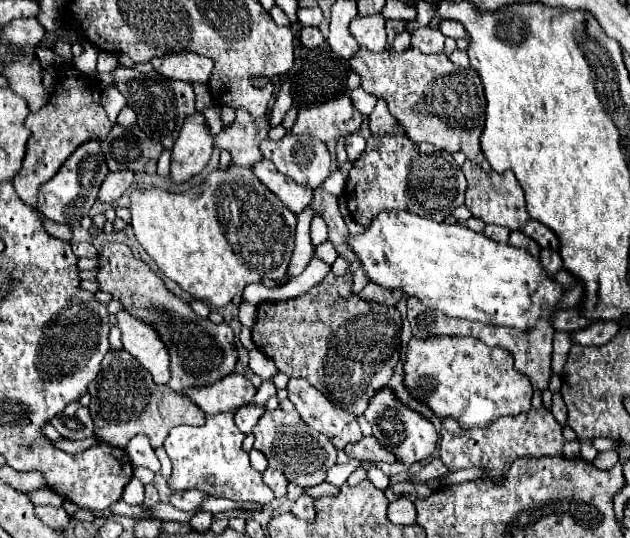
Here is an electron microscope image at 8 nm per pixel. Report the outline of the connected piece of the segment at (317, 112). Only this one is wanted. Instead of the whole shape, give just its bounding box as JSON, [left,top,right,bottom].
[292,95,362,143]

